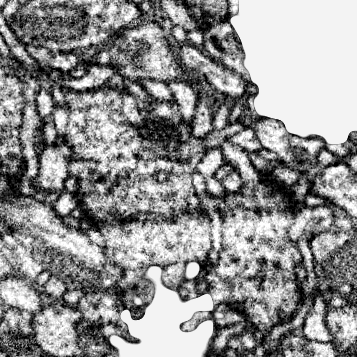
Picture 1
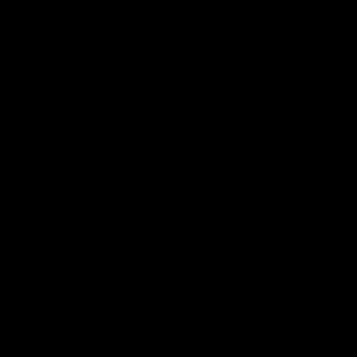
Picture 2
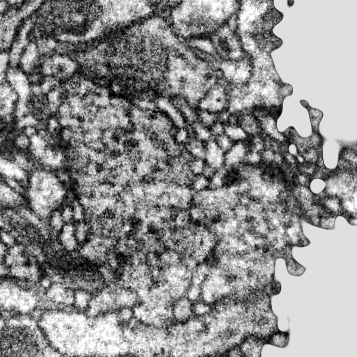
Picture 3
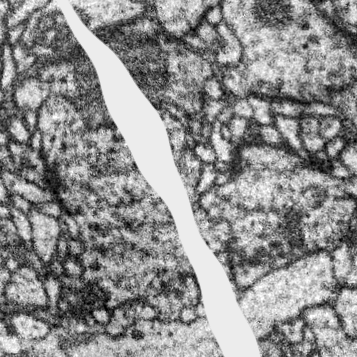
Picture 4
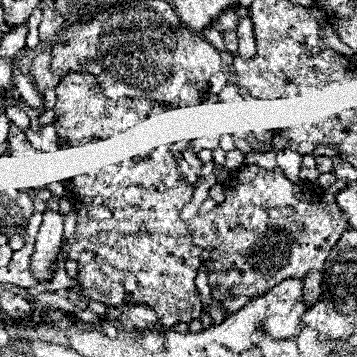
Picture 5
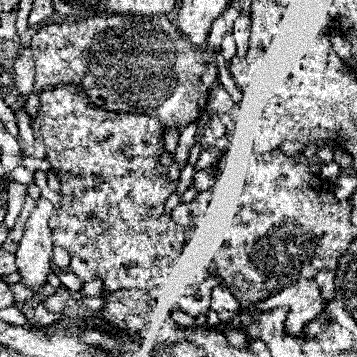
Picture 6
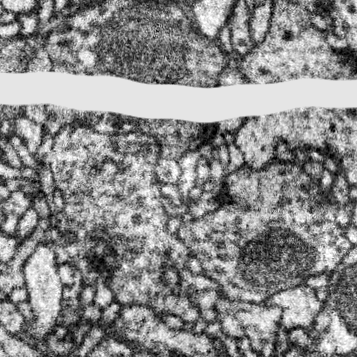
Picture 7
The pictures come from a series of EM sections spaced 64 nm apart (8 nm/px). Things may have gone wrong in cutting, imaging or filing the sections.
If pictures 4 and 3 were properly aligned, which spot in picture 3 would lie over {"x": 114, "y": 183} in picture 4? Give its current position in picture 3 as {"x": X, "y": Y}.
{"x": 128, "y": 168}

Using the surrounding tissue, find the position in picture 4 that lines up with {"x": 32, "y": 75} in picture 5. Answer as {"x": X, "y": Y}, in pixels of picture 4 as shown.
{"x": 14, "y": 104}

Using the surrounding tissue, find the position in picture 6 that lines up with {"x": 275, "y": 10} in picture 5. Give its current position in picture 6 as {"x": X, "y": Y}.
{"x": 263, "y": 10}

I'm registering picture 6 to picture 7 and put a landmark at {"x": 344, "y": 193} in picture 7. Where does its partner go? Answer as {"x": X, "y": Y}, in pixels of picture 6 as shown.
{"x": 351, "y": 176}

